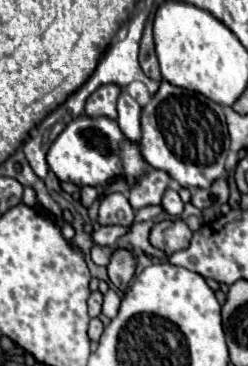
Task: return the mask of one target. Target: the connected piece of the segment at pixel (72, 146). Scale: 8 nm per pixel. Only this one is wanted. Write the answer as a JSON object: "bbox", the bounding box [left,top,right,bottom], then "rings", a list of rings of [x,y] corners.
{"bbox":[46,116,148,188],"rings":[[[76,116],[72,118],[60,136],[52,142],[46,154],[50,170],[60,182],[72,182],[78,188],[82,186],[106,186],[108,180],[122,176],[126,182],[138,182],[148,172],[148,162],[140,154],[138,142],[128,140],[120,126],[106,116]]]}

